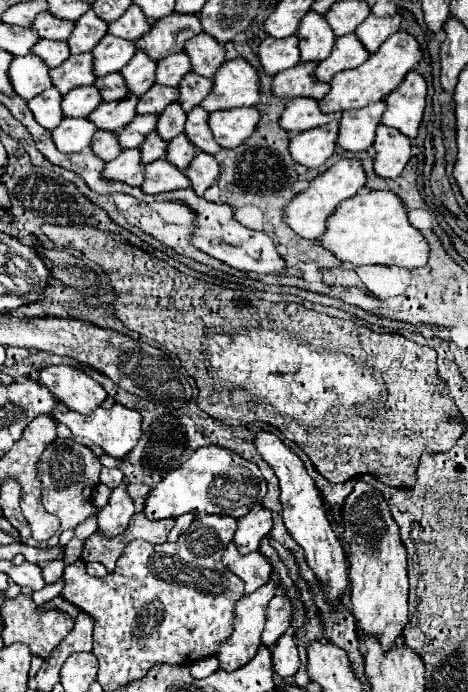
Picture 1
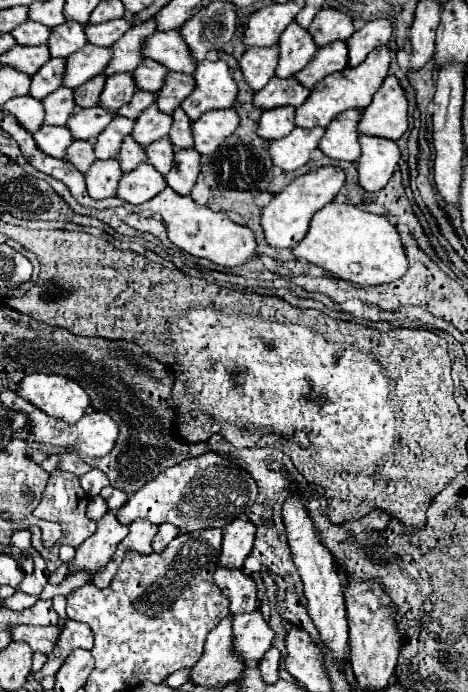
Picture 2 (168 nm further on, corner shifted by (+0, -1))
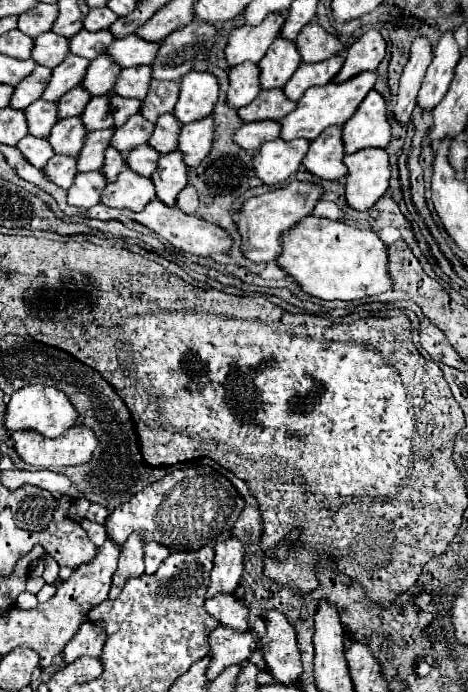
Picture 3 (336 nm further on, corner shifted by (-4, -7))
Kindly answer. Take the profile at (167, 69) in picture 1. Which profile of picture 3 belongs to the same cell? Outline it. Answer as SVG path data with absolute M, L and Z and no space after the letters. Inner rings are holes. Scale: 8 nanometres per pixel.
M139 65L139 67L131 67L131 69L123 69L113 85L113 91L121 97L135 97L135 99L143 99L143 95L147 95L147 87L151 81L151 69L147 65Z

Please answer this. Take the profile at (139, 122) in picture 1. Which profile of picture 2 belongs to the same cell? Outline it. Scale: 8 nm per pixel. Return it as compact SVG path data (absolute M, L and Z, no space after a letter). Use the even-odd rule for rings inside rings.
M117 115L115 121L111 121L111 125L97 137L95 141L95 155L97 159L113 159L119 155L123 139L127 135L131 135L135 127L135 121Z

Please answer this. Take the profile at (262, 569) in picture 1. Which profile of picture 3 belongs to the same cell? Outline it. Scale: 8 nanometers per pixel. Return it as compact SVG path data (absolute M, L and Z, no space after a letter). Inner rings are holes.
M215 595L215 599L207 599L205 601L205 611L211 617L215 617L219 621L219 625L231 627L233 631L247 631L247 615L249 615L249 609L239 599L235 599L233 595Z

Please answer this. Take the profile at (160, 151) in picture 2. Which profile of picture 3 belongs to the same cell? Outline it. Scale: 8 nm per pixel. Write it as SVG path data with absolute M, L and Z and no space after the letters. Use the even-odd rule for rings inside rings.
M139 145L139 147L133 147L125 155L125 165L139 175L151 177L151 171L155 171L155 159L157 157L159 157L157 151L151 151L151 147L147 147L147 145Z

